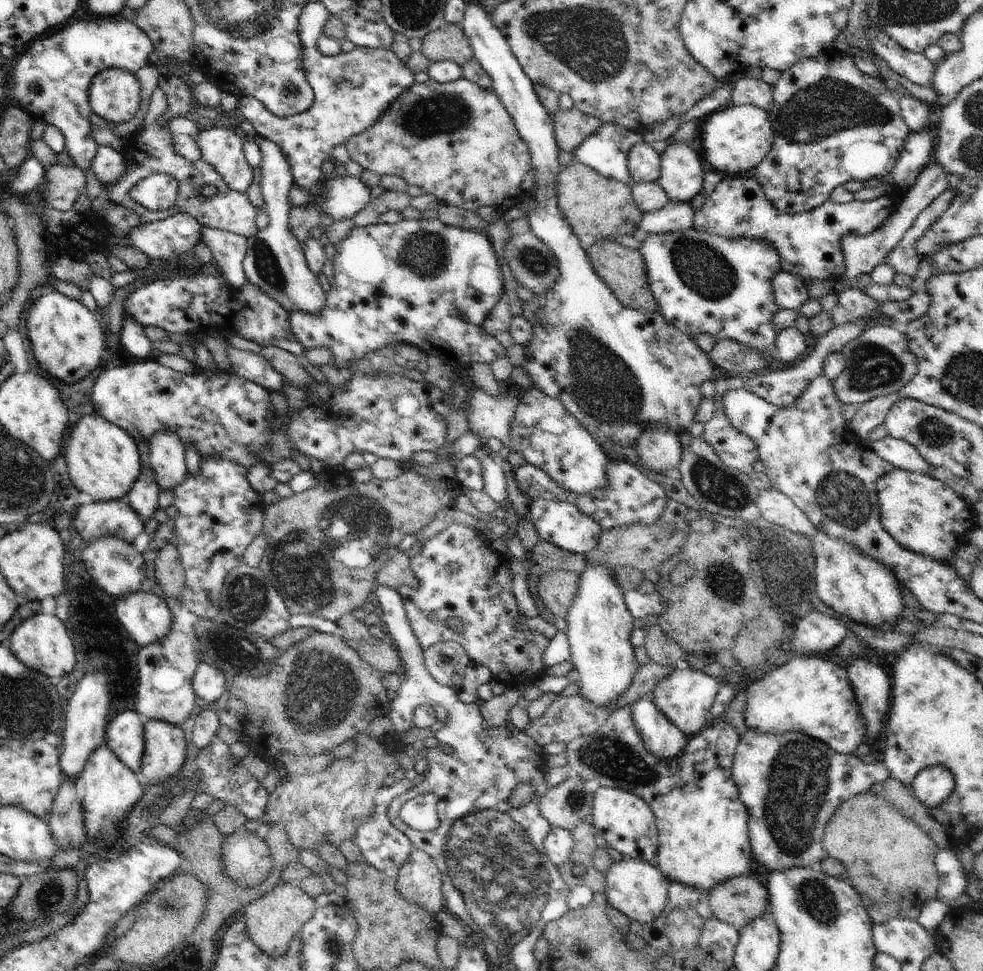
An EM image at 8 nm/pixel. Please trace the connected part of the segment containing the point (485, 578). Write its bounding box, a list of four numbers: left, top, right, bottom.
[396,524,549,689]

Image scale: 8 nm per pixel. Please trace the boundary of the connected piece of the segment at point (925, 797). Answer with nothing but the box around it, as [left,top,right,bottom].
[912,766,955,808]

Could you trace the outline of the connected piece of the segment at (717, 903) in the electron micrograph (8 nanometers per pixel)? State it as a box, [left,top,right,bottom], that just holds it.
[709,875,769,931]

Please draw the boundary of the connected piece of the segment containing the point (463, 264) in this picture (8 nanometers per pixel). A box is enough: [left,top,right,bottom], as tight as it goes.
[290,218,507,370]

